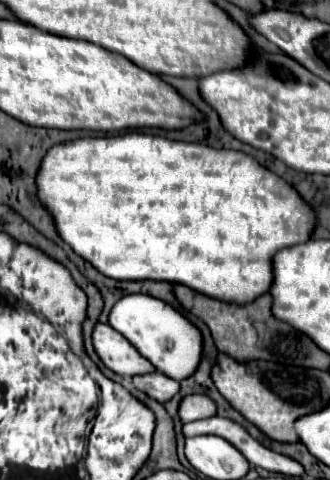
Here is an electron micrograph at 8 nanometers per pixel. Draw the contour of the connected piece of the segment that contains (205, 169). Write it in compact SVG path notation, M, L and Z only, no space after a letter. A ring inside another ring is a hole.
M128 132L120 136L104 136L104 138L76 138L72 142L64 142L64 146L52 146L40 164L40 174L36 174L36 190L40 190L40 202L48 202L48 210L52 210L52 218L56 218L56 230L60 238L86 262L90 262L98 272L114 280L164 280L172 284L190 286L196 292L208 294L210 298L220 298L236 304L244 304L254 300L256 296L270 290L272 282L272 256L292 244L306 242L310 230L314 226L314 214L304 204L304 200L290 188L282 178L262 168L252 156L236 150L216 150L206 144L178 142L168 140L154 134Z

